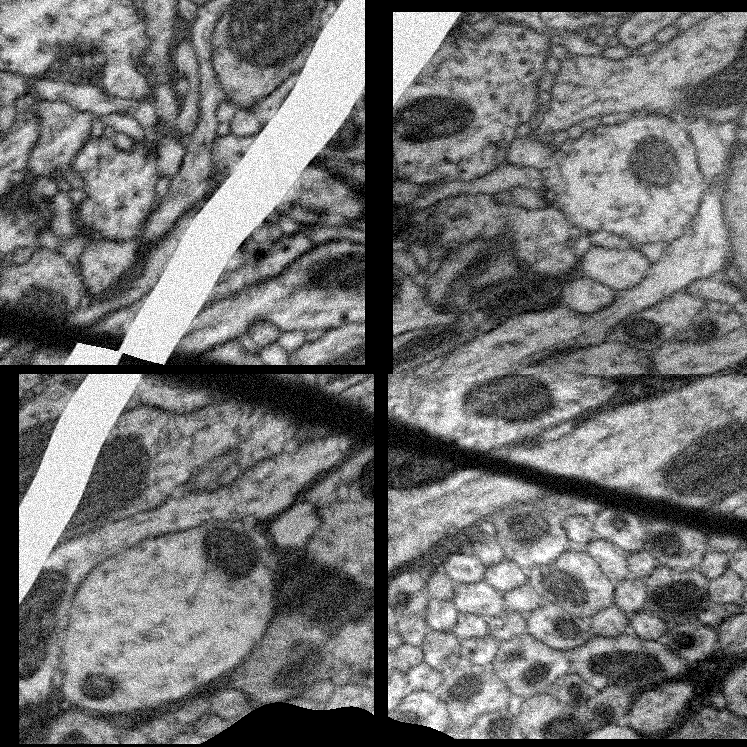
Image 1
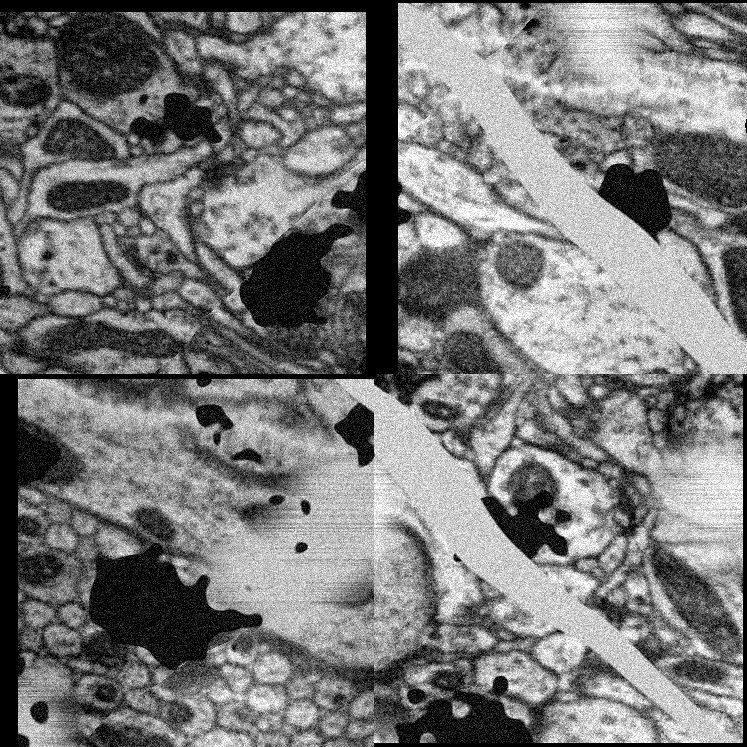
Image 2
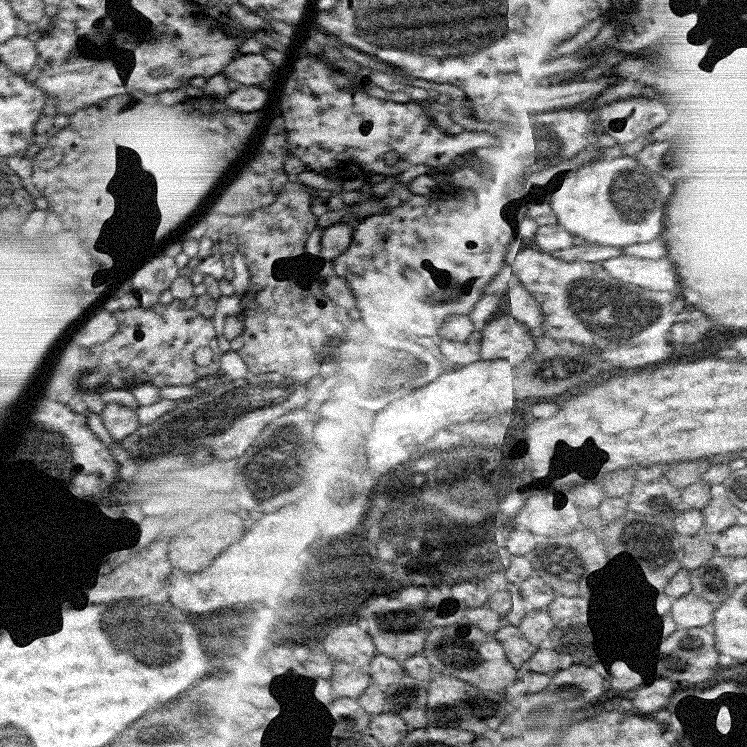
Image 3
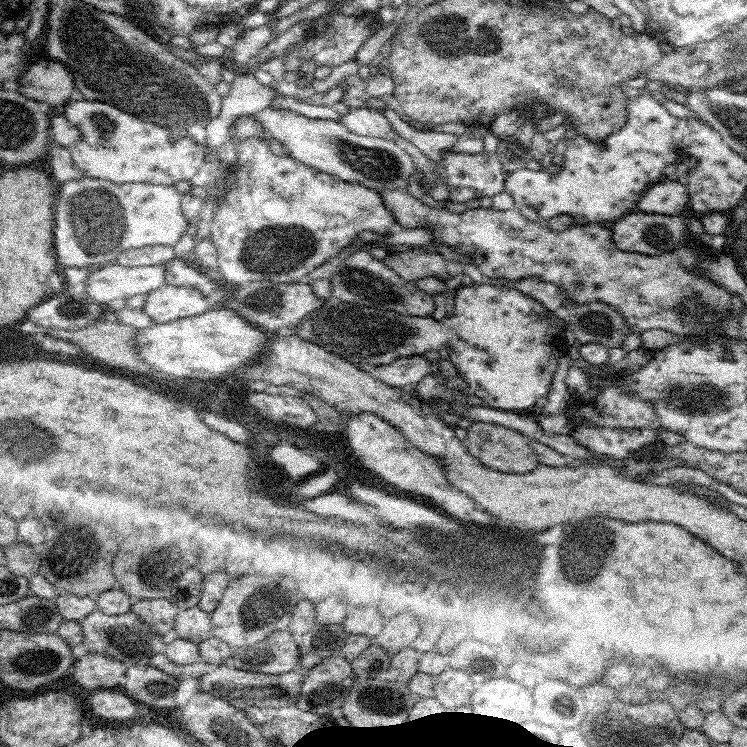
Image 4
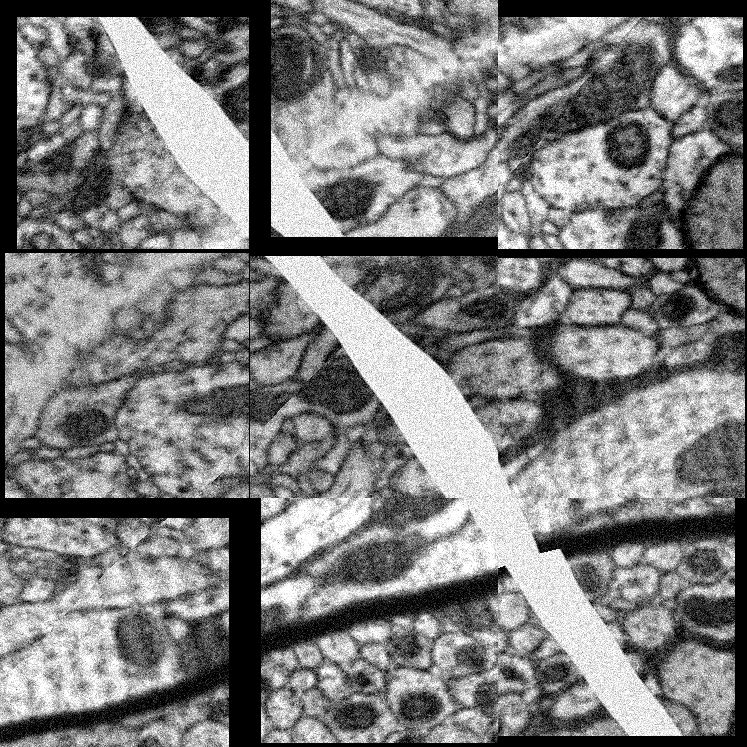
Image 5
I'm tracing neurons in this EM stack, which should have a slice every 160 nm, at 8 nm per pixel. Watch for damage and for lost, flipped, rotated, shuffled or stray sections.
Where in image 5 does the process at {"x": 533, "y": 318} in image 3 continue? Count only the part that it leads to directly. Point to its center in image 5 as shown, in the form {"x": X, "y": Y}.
{"x": 593, "y": 308}

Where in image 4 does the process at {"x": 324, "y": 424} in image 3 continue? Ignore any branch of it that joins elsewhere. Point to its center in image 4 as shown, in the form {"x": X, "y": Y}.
{"x": 407, "y": 371}

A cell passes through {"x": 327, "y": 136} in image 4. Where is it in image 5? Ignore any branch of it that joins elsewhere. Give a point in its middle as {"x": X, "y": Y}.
{"x": 339, "y": 202}

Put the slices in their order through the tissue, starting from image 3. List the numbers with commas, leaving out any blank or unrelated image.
3, 4, 5, 2, 1

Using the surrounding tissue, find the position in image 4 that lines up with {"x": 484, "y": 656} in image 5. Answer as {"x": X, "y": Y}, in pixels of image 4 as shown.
{"x": 244, "y": 658}

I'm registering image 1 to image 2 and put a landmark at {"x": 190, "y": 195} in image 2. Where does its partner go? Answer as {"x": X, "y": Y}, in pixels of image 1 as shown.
{"x": 175, "y": 175}

